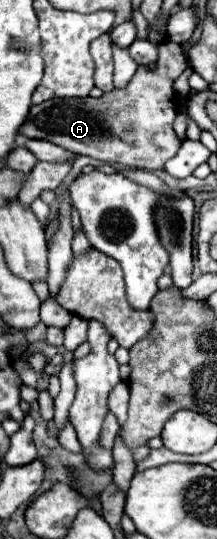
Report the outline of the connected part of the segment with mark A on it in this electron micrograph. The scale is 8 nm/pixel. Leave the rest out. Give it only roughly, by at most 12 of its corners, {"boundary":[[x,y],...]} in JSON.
{"boundary":[[162,40],[102,98],[30,108],[18,134],[100,162],[162,170],[180,148],[172,84],[188,64]]}

